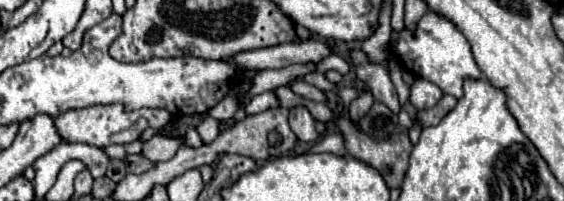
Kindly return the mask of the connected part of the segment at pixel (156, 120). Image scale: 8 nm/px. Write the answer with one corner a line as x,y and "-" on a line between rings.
98,104
98,106
68,110
54,118
54,126
56,126
62,142
80,142
80,144
90,144
90,146
102,148
102,146
110,146
110,144
130,144
130,142
138,140
146,128
158,130
158,128
166,126
170,120
172,120
172,114
166,110
140,108
140,110
126,112
124,106
120,106
120,104
106,104
106,106

